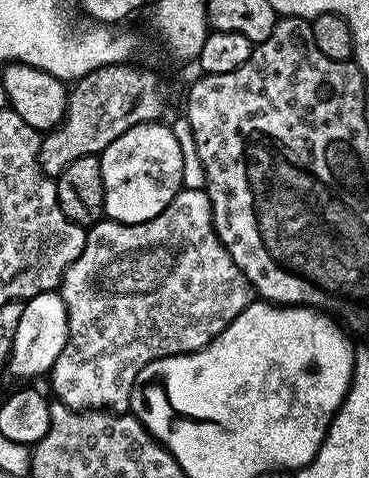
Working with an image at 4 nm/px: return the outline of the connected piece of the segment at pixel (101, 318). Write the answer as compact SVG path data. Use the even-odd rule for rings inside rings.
M182 188L177 195L155 216L146 222L140 222L132 226L122 222L111 222L102 220L88 227L85 236L85 247L81 255L65 270L65 276L61 280L59 293L67 310L67 324L69 335L64 348L59 352L51 371L53 377L53 398L64 406L70 406L72 410L108 410L110 412L125 412L129 410L129 389L133 381L137 379L140 372L148 362L157 358L166 358L169 354L190 354L193 350L202 350L207 343L212 342L217 335L249 307L251 301L251 287L245 281L245 275L236 264L233 257L225 250L225 245L217 239L213 231L213 209L209 203L208 193L204 189L187 190Z

